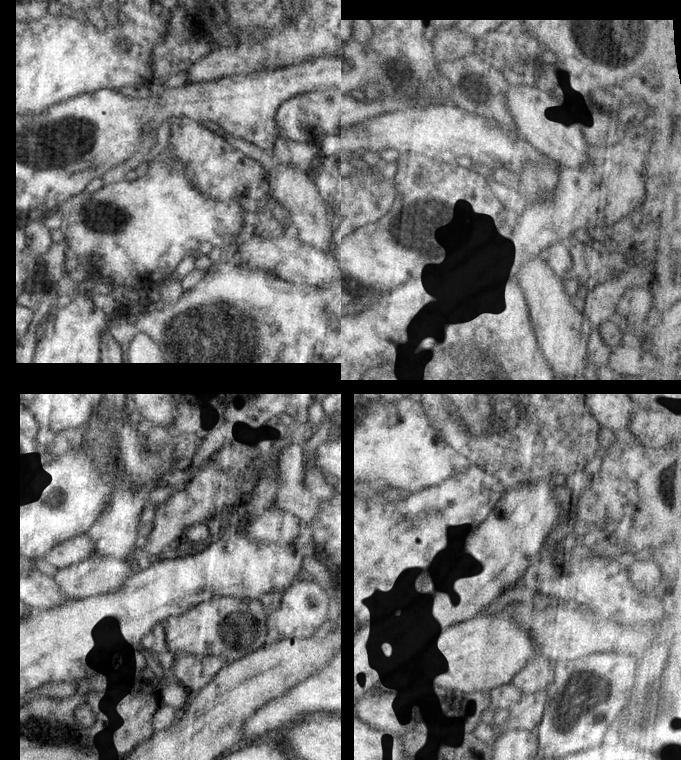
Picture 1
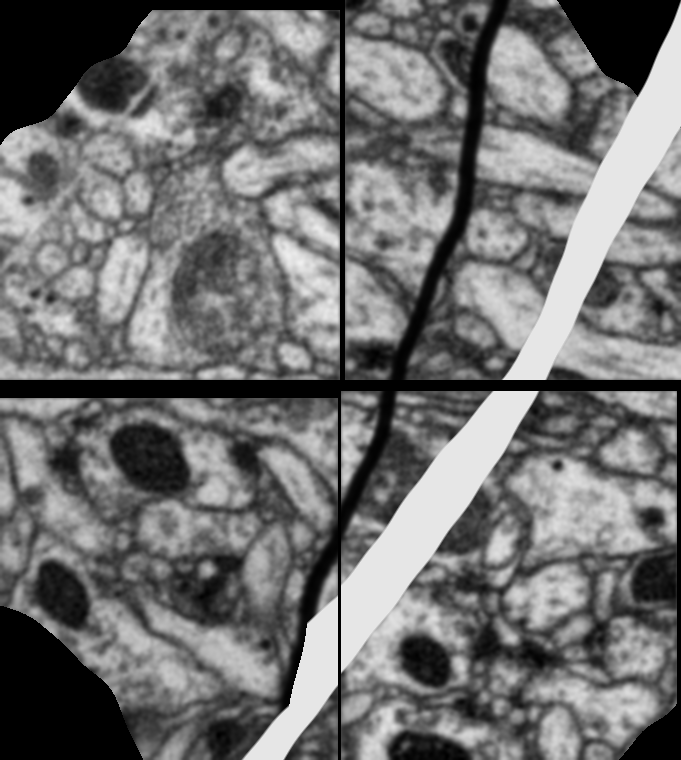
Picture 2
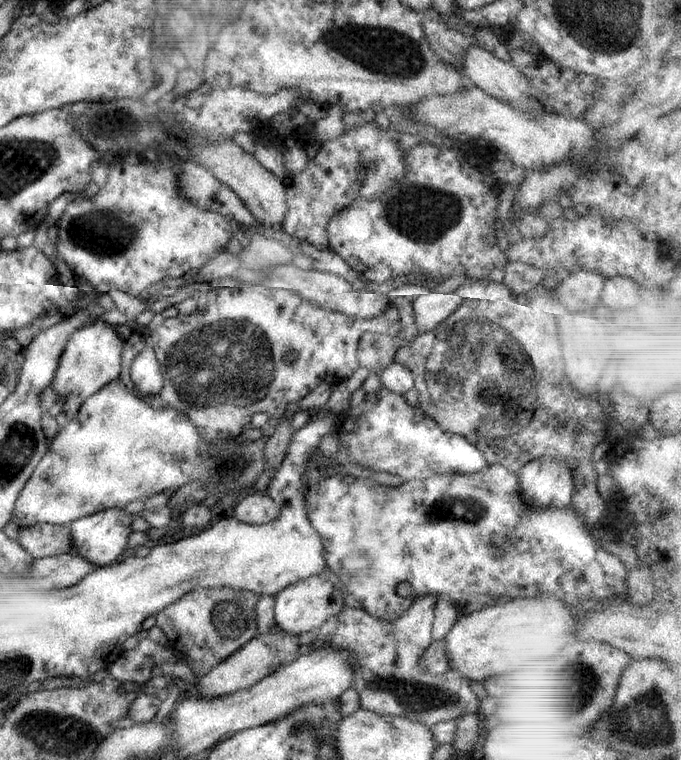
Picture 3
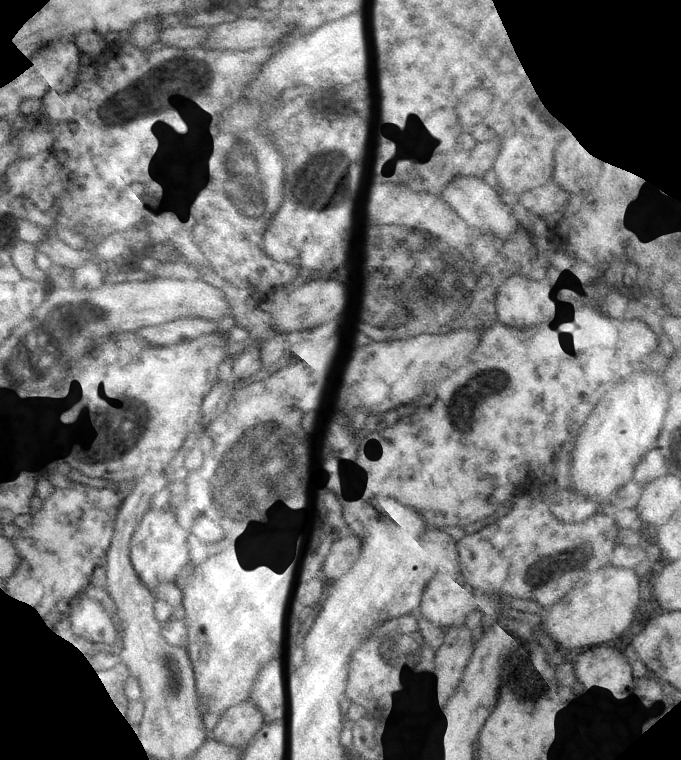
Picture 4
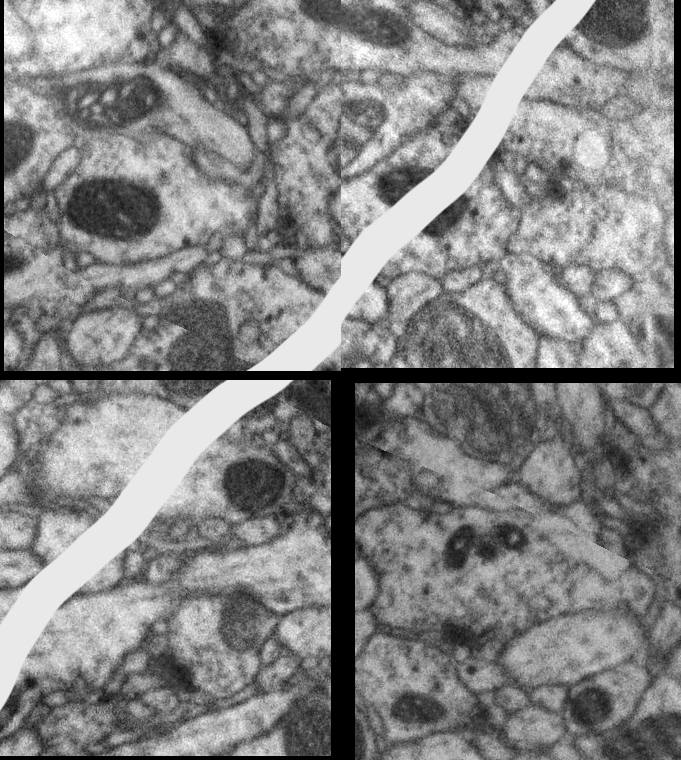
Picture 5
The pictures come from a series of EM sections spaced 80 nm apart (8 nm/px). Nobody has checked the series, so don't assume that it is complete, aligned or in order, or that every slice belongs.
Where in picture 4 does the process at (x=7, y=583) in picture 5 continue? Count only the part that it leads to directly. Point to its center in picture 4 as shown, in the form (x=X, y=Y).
(x=264, y=752)

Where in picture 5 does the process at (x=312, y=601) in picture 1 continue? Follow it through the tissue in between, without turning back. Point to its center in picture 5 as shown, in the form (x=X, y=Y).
(x=317, y=631)

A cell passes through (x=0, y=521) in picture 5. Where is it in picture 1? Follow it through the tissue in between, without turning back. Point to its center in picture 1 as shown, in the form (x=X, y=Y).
(x=74, y=551)

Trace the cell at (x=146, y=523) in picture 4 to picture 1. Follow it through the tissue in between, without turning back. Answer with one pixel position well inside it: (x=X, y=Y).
(x=67, y=350)

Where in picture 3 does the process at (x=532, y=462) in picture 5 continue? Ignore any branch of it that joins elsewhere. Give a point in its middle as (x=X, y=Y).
(x=547, y=482)

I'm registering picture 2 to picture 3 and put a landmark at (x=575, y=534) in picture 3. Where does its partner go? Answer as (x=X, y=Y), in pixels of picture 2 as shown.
(x=253, y=116)

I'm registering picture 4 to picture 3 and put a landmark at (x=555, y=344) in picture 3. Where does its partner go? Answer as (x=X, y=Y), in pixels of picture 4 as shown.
(x=436, y=202)

